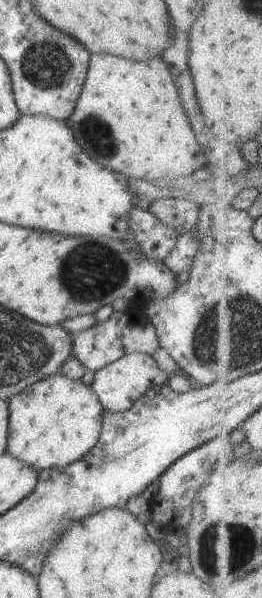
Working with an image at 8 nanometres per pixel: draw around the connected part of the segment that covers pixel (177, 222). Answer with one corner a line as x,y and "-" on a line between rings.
164,198
152,201
150,213
154,214
162,224
170,226
178,234
194,230
200,214
200,205
176,198

